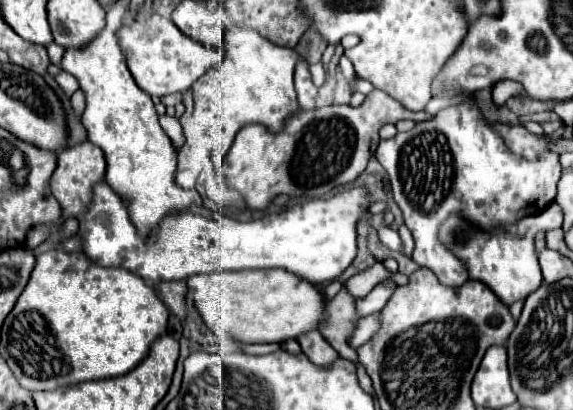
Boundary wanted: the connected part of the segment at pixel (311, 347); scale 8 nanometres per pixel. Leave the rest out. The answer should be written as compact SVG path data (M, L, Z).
M310 332L298 338L302 352L308 356L308 360L316 366L332 366L340 356L336 354L336 350L332 350L332 346L328 346L328 342L324 342L320 332Z

